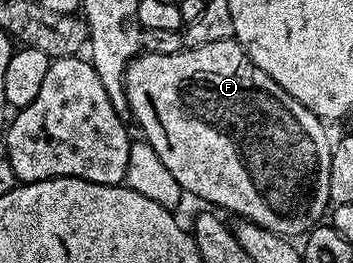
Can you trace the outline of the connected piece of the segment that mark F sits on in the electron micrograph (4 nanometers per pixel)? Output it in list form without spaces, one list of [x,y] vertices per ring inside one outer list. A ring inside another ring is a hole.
[[[233,38],[217,40],[201,47],[180,50],[171,56],[155,56],[142,52],[131,59],[129,67],[125,70],[125,95],[129,101],[131,118],[141,125],[141,130],[145,133],[142,134],[144,141],[150,142],[155,152],[159,152],[159,160],[163,160],[163,165],[170,170],[171,176],[179,180],[186,195],[194,194],[195,197],[210,202],[213,205],[210,207],[218,211],[230,210],[231,213],[238,214],[238,219],[259,224],[259,228],[267,228],[290,240],[296,239],[296,234],[308,234],[312,227],[324,219],[321,218],[324,214],[326,217],[331,206],[327,188],[327,183],[331,180],[331,137],[329,138],[328,132],[325,131],[326,123],[316,118],[306,106],[299,104],[299,100],[295,100],[295,96],[287,93],[282,86],[275,84],[275,80],[271,80],[271,76],[267,76],[263,68],[259,68],[250,60],[249,54],[241,47],[240,42]]]

